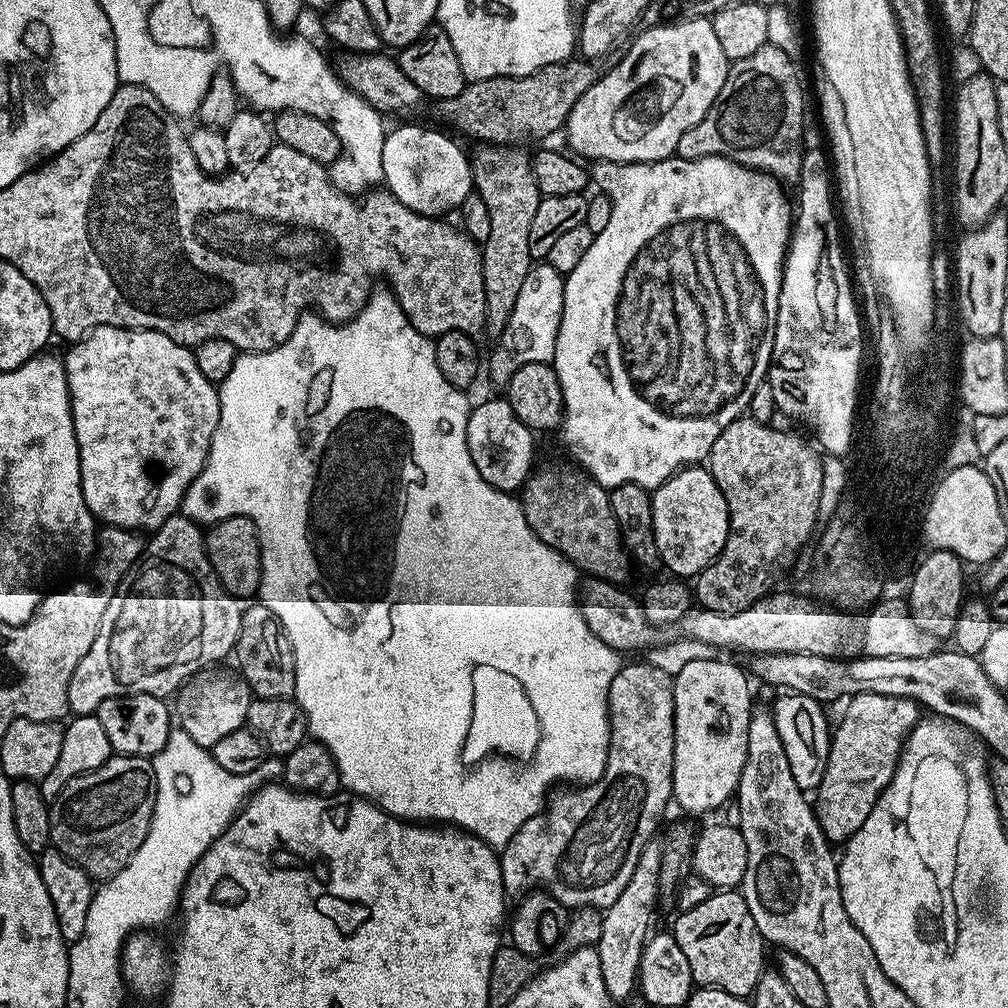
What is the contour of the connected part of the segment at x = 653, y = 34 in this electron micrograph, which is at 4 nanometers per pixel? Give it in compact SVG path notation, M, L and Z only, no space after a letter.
M680 18L677 21L677 24L661 22L645 27L645 32L629 46L628 53L609 72L607 69L601 74L598 82L594 82L578 102L574 102L574 110L570 110L562 132L568 135L567 147L577 157L609 164L653 164L673 155L678 138L682 138L690 126L702 122L714 98L718 98L722 82L726 82L730 61L722 54L711 19Z

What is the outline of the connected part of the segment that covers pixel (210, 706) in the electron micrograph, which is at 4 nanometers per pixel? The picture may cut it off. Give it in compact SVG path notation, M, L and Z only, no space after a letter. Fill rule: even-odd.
M210 666L193 673L177 691L174 712L181 731L194 738L194 742L211 749L214 743L247 723L249 702L252 699L248 683L235 669Z

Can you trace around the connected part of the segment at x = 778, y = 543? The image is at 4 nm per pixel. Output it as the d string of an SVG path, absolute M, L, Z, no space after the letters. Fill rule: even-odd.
M741 418L730 422L730 426L726 426L726 430L718 434L718 438L714 438L706 467L726 498L728 537L718 558L695 577L694 600L700 608L732 615L754 606L773 591L772 583L783 570L784 563L808 539L807 544L813 539L820 515L819 495L822 494L823 466L821 457L816 457L817 449L796 435L795 431L774 430L762 421Z

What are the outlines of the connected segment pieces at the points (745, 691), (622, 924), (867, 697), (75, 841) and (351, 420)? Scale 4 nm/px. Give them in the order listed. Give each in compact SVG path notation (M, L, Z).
M713 658L711 660L699 660L698 662L689 662L688 665L682 666L680 673L674 676L672 682L672 693L674 694L674 766L672 767L672 794L675 800L675 803L680 803L682 807L685 808L688 812L712 812L715 808L720 808L728 799L735 797L737 795L738 789L740 787L740 779L742 778L742 770L744 769L744 763L748 757L748 731L750 730L750 718L752 717L754 711L754 705L752 705L752 692L748 689L748 680L749 677L746 675L744 677L744 672L736 664L731 664L728 660L720 660L721 658Z
M663 839L648 840L646 846L642 846L642 854L638 854L638 862L634 862L634 874L630 874L626 890L622 890L622 894L618 894L618 898L614 898L609 908L602 912L602 934L594 947L598 962L602 962L602 982L606 982L610 998L617 1002L627 1001L638 988L642 950L653 931L652 919L656 916L656 903L662 899L660 875L663 853Z
M867 692L851 697L845 704L844 717L828 745L826 774L814 793L816 820L824 836L836 846L862 830L862 822L870 818L870 810L894 778L909 734L922 719L921 705L904 696Z
M114 754L98 770L73 778L50 804L51 847L57 848L76 866L88 873L93 881L109 880L130 862L134 850L142 846L150 830L156 801L156 772L146 756Z
M391 290L373 291L364 304L364 309L347 324L334 324L324 319L319 314L305 314L294 326L290 338L282 342L269 352L245 352L237 355L234 362L234 370L226 374L223 384L219 385L220 393L220 417L218 426L212 435L212 445L208 447L208 457L204 463L204 469L194 478L194 482L184 495L182 505L183 515L189 520L199 522L204 526L217 524L231 516L245 516L254 522L260 539L260 590L258 593L259 603L265 604L278 618L278 622L284 627L288 641L292 643L292 653L296 663L296 691L294 699L304 711L304 717L308 723L311 739L325 744L334 758L334 762L340 771L341 785L351 795L360 796L363 800L370 800L377 804L382 811L390 813L405 822L439 822L444 826L459 828L465 832L471 832L479 840L484 840L490 847L502 850L518 834L518 830L534 814L538 814L546 803L546 797L550 789L559 780L577 780L577 785L592 784L604 772L608 761L608 743L612 728L608 724L608 695L610 694L610 682L619 674L622 667L621 653L615 652L602 638L598 638L586 626L586 618L582 618L582 610L578 603L578 569L560 552L555 552L526 522L524 507L515 495L500 492L482 474L478 474L478 466L474 466L474 458L470 458L468 439L466 438L466 426L470 403L461 389L450 386L446 378L442 378L442 370L438 370L438 362L434 358L434 340L431 336L424 336L406 318L402 306L396 300Z

